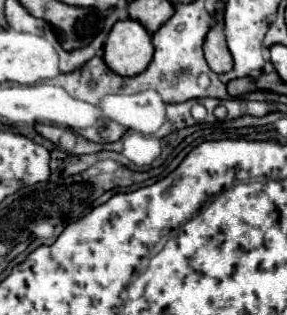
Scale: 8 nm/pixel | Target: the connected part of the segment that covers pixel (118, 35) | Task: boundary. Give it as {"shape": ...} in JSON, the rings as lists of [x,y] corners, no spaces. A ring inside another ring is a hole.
{"shape":[[[128,18],[112,26],[104,46],[104,62],[112,72],[118,76],[138,76],[148,68],[152,54],[152,40],[142,24]]]}

